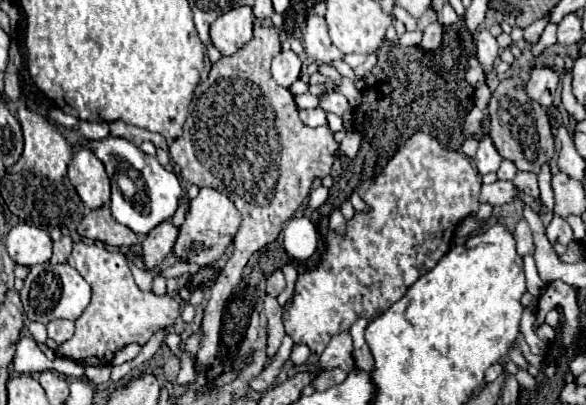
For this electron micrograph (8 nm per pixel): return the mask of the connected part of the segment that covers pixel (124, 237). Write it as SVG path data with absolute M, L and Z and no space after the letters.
M102 206L96 208L92 212L88 212L80 226L78 226L78 234L90 240L100 240L106 242L110 246L122 246L122 248L130 248L138 242L136 234L132 230L128 230L128 226L120 226L112 216L110 216L110 208Z

